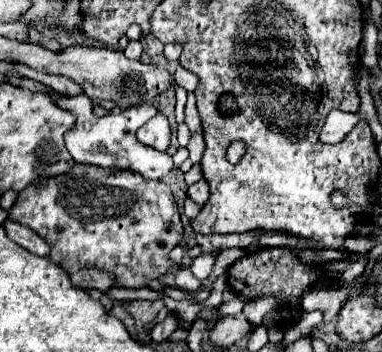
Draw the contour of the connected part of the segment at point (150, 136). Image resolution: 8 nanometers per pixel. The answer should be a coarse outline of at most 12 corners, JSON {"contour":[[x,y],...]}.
{"contour":[[161,112],[137,132],[139,142],[167,150],[171,126]]}

